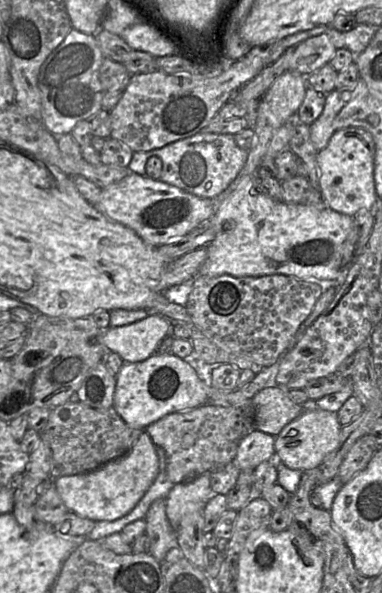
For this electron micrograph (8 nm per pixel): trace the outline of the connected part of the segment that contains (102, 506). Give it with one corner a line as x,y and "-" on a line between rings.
144,430
123,456
83,474
63,476
53,481
69,511
97,521
115,521
133,510
155,480
159,470
155,445

